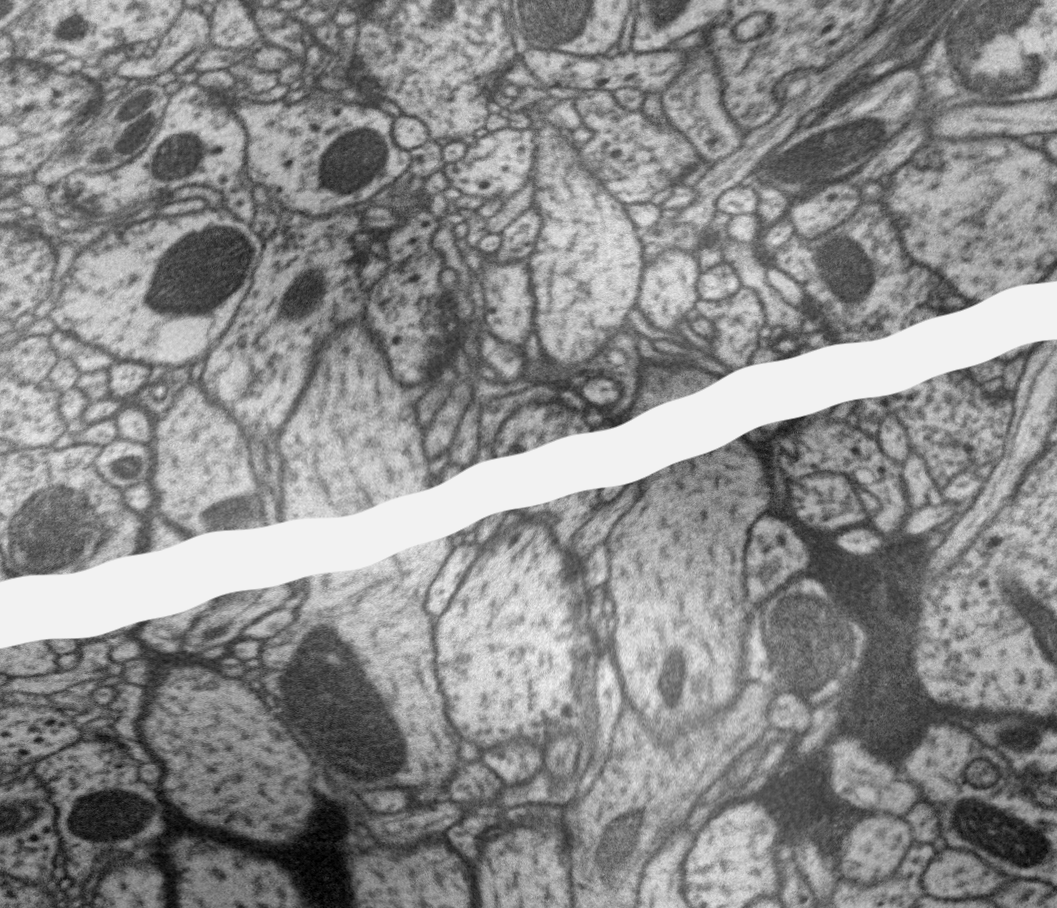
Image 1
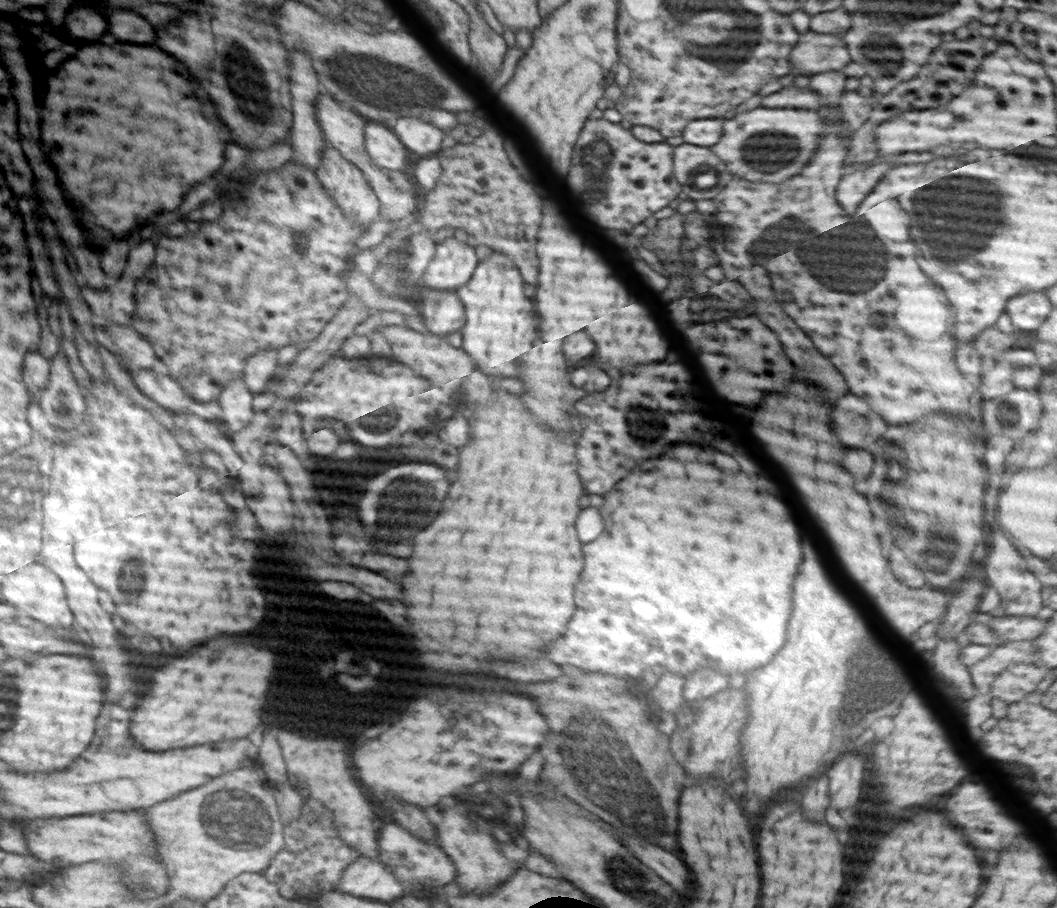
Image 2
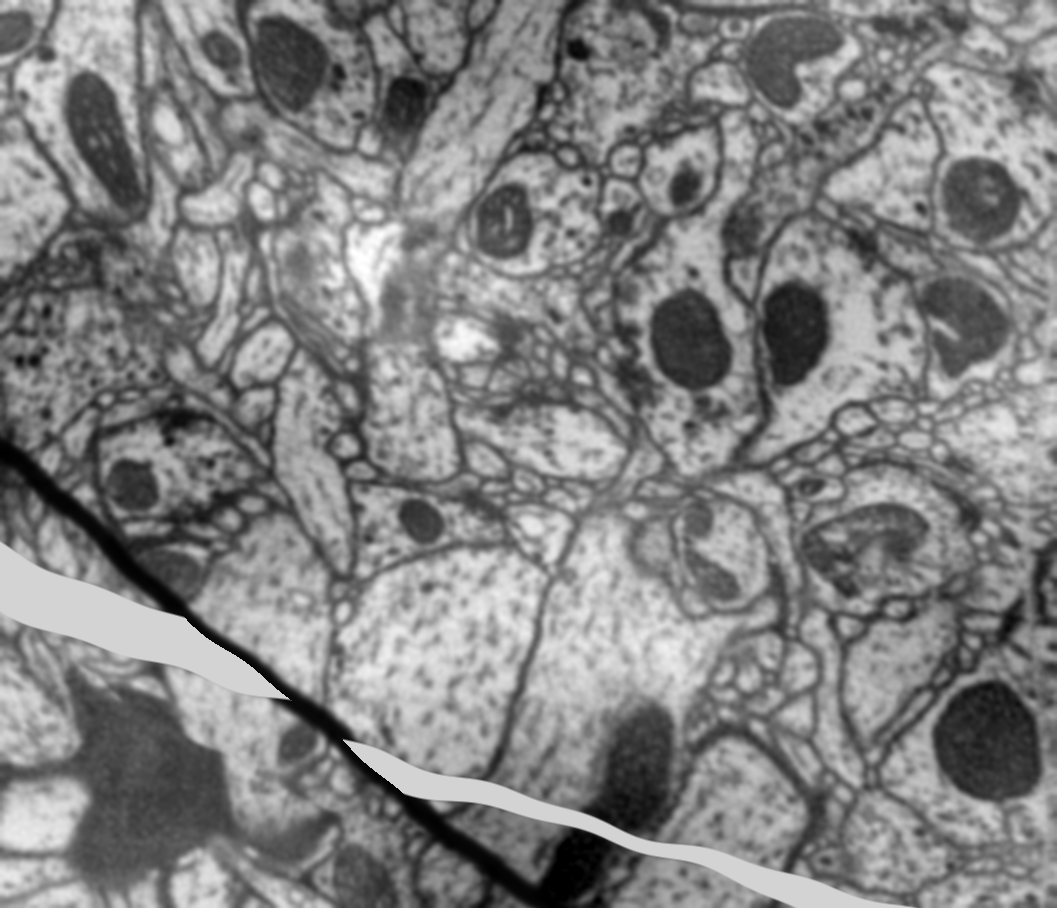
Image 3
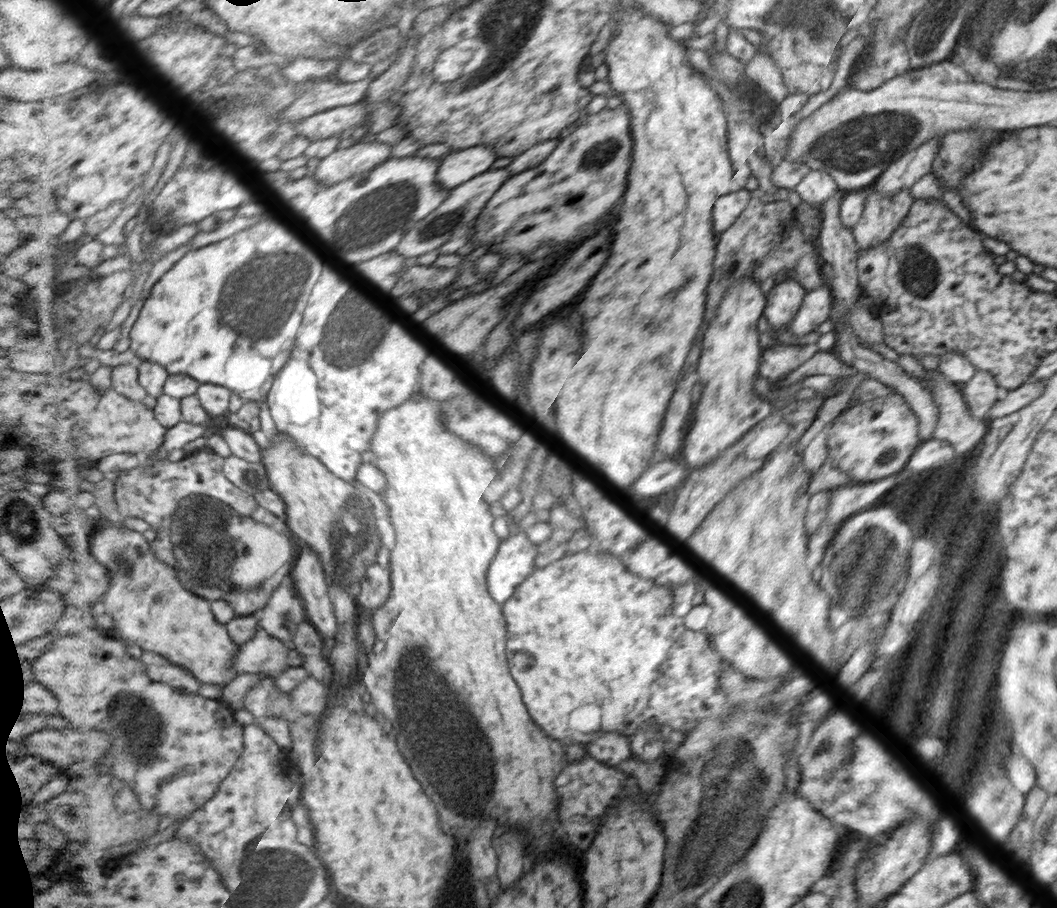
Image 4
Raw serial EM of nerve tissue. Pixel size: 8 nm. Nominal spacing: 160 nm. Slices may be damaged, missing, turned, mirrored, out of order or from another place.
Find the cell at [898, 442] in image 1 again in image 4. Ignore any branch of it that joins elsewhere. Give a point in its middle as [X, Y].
[953, 366]

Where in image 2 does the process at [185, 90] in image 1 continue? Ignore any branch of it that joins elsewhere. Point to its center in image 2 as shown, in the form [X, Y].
[1009, 107]

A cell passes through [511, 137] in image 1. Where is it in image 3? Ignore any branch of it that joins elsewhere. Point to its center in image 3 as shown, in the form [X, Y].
[525, 216]

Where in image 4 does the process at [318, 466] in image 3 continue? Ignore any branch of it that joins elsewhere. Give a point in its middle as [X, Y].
[723, 414]

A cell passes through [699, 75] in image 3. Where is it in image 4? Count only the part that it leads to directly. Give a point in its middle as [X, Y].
[330, 123]

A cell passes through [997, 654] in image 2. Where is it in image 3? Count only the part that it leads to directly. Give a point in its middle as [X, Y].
[800, 715]

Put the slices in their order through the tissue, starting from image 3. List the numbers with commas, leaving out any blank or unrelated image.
3, 2, 4, 1

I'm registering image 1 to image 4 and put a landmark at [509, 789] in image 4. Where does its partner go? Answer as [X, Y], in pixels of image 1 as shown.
[408, 787]

